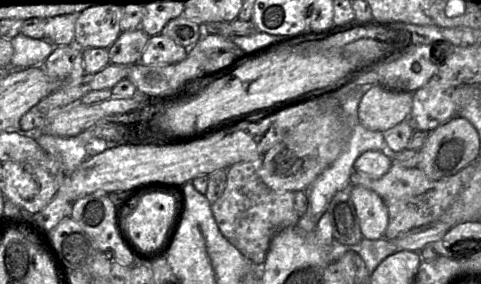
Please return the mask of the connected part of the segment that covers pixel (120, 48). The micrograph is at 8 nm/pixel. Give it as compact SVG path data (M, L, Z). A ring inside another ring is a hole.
M140 27L121 32L115 42L107 48L110 64L138 63L149 37Z

